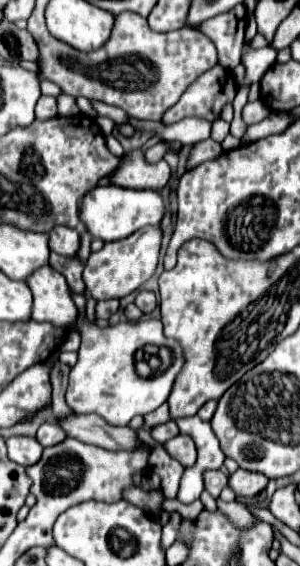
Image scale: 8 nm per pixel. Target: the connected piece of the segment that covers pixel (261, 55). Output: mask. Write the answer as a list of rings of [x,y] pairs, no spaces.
[[[270,45],[264,49],[256,49],[256,51],[248,49],[248,53],[242,53],[242,65],[246,67],[246,77],[240,85],[258,83],[262,75],[274,65],[276,55],[278,55],[278,49],[272,49]]]

